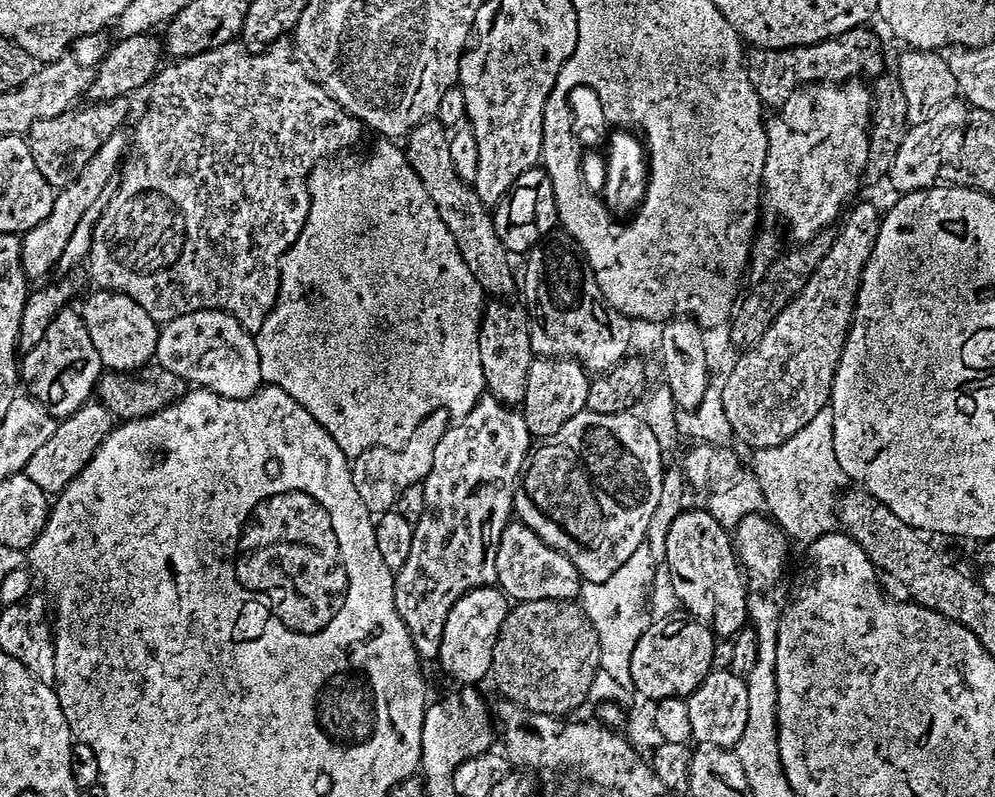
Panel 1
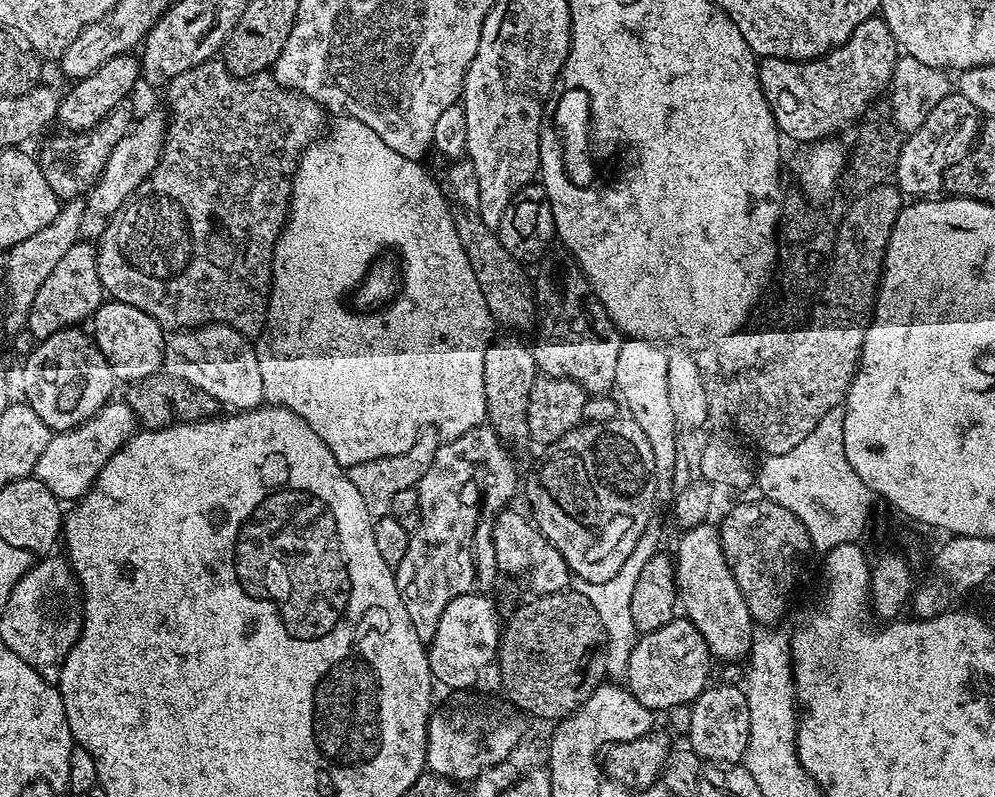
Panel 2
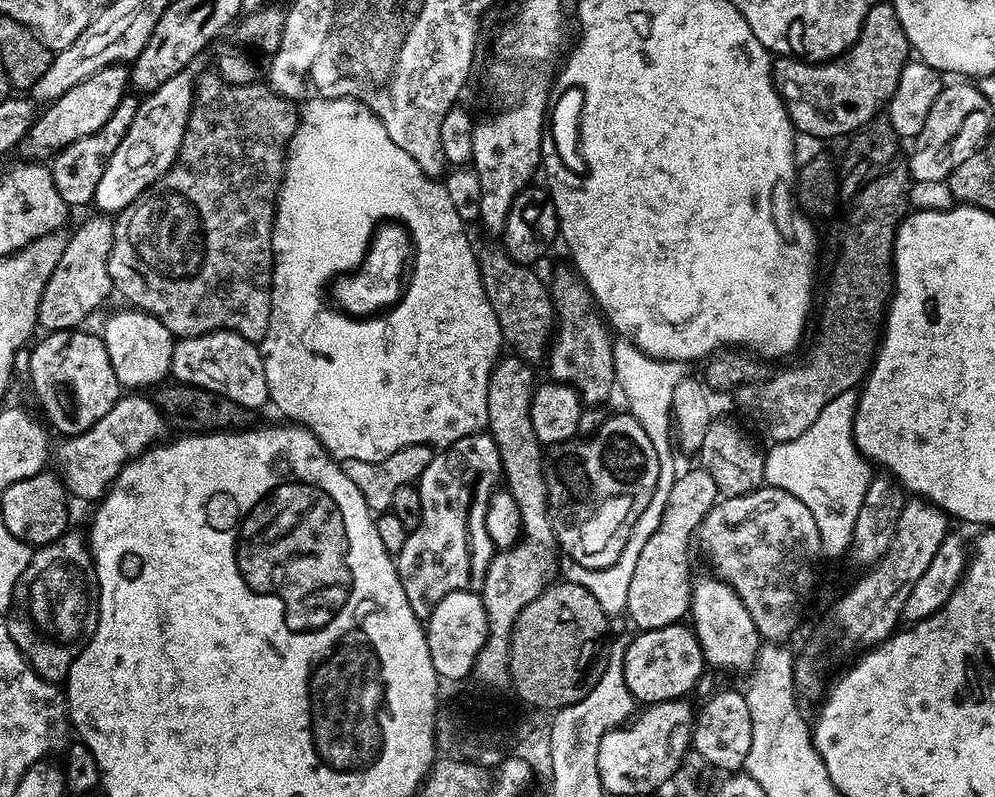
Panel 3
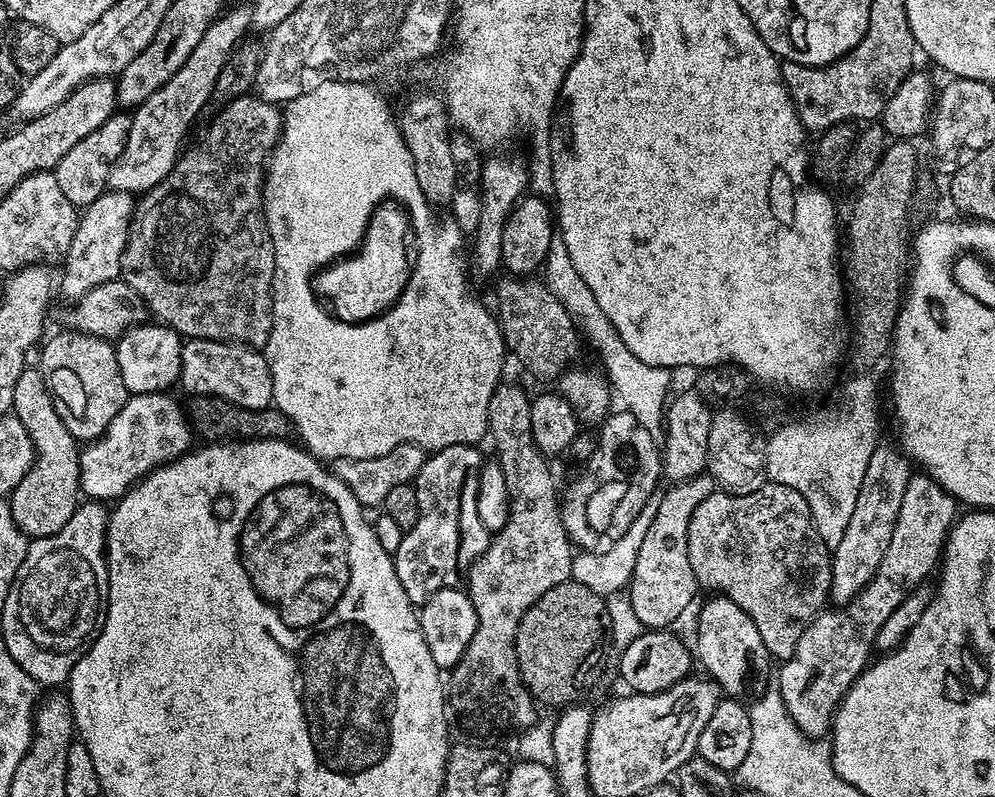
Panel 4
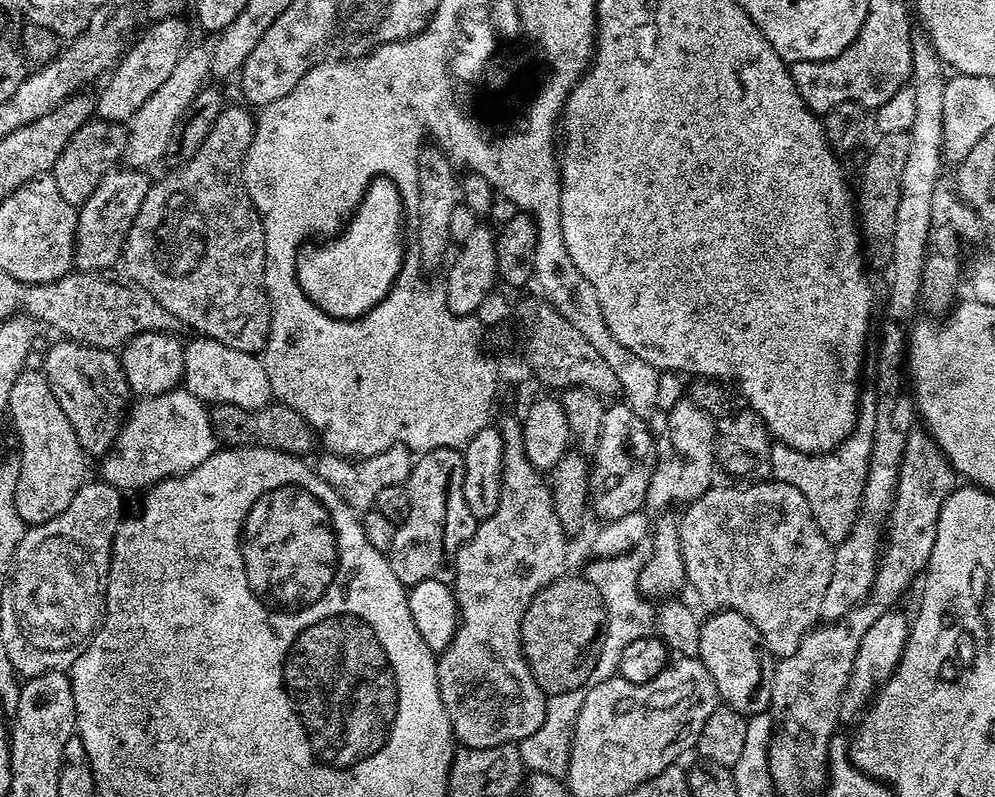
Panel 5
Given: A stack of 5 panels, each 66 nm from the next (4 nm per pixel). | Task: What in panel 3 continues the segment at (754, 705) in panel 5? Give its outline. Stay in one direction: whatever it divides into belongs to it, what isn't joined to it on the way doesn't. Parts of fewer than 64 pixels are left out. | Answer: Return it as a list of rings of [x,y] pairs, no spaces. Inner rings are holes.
[[[707,574],[692,585],[692,603],[690,624],[694,629],[698,642],[704,651],[704,659],[716,670],[727,670],[729,673],[751,669],[762,643],[759,630],[754,626],[754,618],[750,618],[750,610],[742,606],[736,591],[724,580]]]

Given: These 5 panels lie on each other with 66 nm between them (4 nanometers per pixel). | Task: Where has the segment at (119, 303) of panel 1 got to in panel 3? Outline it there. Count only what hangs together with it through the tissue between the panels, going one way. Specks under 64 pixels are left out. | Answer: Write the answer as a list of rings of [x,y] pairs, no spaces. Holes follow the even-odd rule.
[[[132,306],[125,309],[125,312],[114,313],[105,322],[102,331],[106,354],[114,374],[121,386],[128,390],[144,390],[147,384],[159,385],[172,370],[172,332],[166,330],[166,326],[162,326],[162,322],[158,322],[158,318],[149,312],[141,312]]]

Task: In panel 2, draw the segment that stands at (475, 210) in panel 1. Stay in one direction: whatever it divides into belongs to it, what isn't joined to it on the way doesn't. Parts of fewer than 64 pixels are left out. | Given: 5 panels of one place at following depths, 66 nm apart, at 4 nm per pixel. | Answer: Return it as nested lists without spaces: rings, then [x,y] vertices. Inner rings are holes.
[[[461,211],[455,217],[458,237],[461,238],[462,248],[466,256],[470,258],[470,265],[474,269],[474,275],[478,278],[479,286],[482,286],[482,295],[486,298],[493,321],[497,325],[505,324],[505,329],[520,330],[516,328],[533,327],[537,319],[536,293],[533,281],[523,263],[502,246],[497,229],[486,226],[482,218],[475,211]]]

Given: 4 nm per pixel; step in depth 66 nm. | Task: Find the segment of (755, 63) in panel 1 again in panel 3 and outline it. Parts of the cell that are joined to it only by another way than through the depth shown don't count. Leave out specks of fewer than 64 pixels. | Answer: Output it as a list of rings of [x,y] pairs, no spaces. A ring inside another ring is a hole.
[[[878,2],[866,14],[862,30],[847,52],[827,62],[798,60],[793,55],[776,56],[772,61],[772,83],[776,85],[784,105],[788,107],[788,118],[797,133],[805,132],[820,140],[828,140],[831,136],[844,138],[874,119],[887,105],[909,59],[908,33],[902,30],[895,7],[891,3]]]

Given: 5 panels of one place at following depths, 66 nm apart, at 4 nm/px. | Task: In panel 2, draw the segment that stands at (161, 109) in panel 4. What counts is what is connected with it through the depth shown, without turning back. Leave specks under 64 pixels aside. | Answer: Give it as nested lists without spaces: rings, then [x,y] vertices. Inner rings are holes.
[[[152,110],[133,123],[129,132],[123,136],[122,141],[114,146],[110,158],[104,167],[103,174],[96,181],[92,191],[85,197],[83,212],[83,226],[81,233],[88,240],[99,239],[104,233],[105,226],[114,213],[135,195],[136,188],[146,177],[151,174],[161,158],[161,150],[164,148],[167,136],[167,113],[160,110]]]

